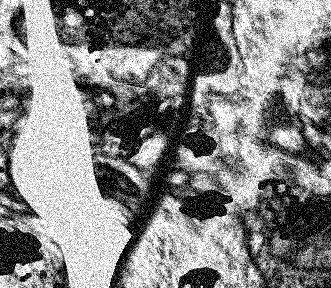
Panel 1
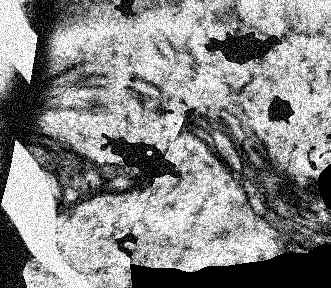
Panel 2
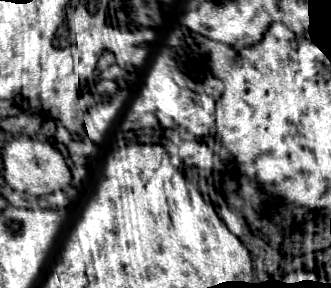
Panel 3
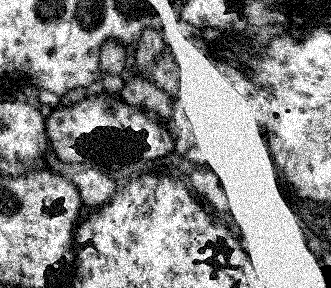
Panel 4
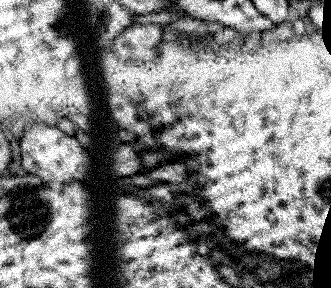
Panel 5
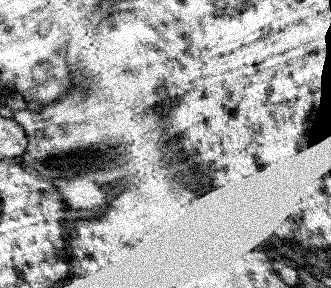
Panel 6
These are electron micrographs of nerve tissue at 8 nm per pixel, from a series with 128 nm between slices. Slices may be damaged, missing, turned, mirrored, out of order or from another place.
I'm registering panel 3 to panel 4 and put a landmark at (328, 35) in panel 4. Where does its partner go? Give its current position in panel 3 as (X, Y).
(285, 21)

